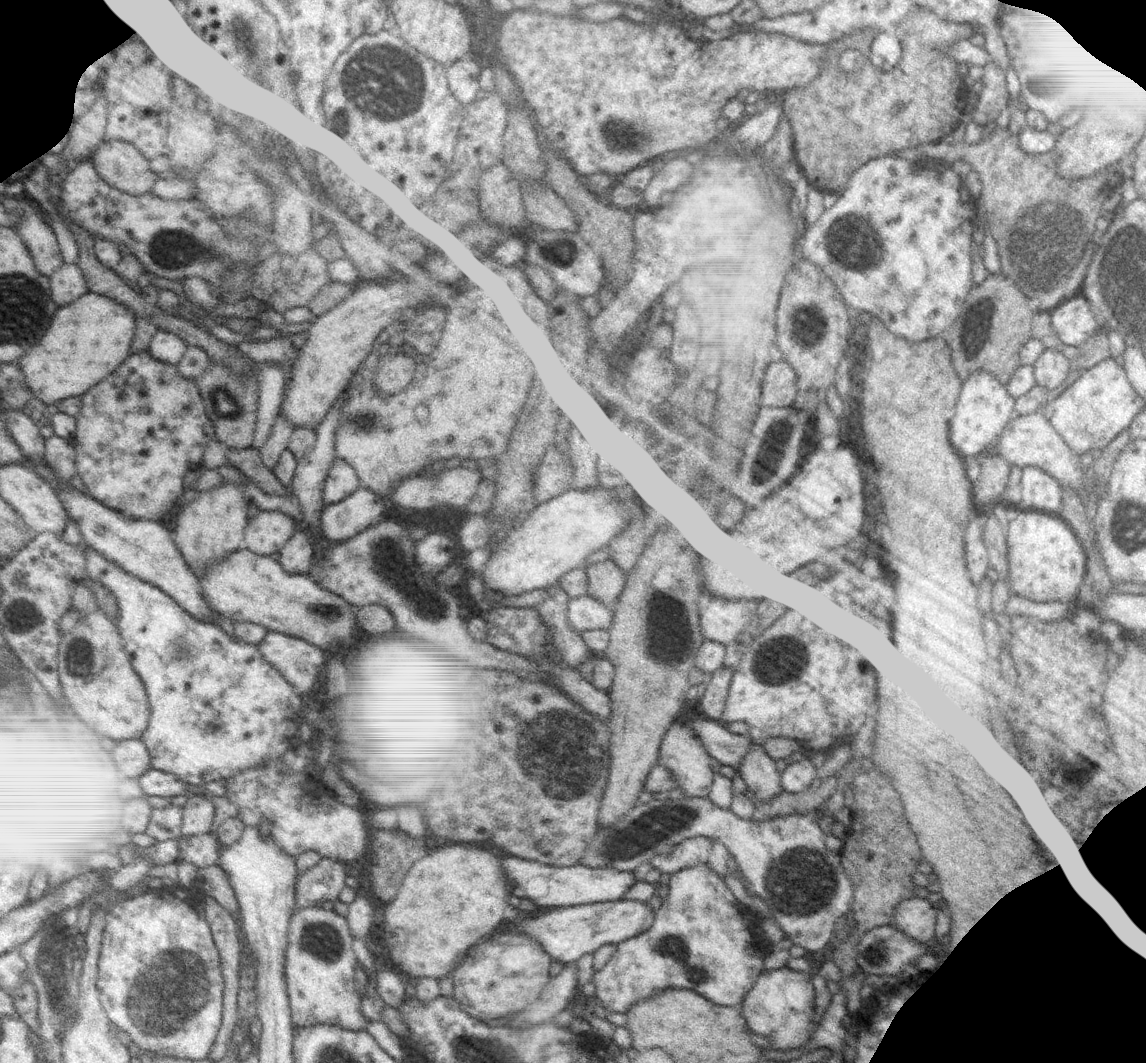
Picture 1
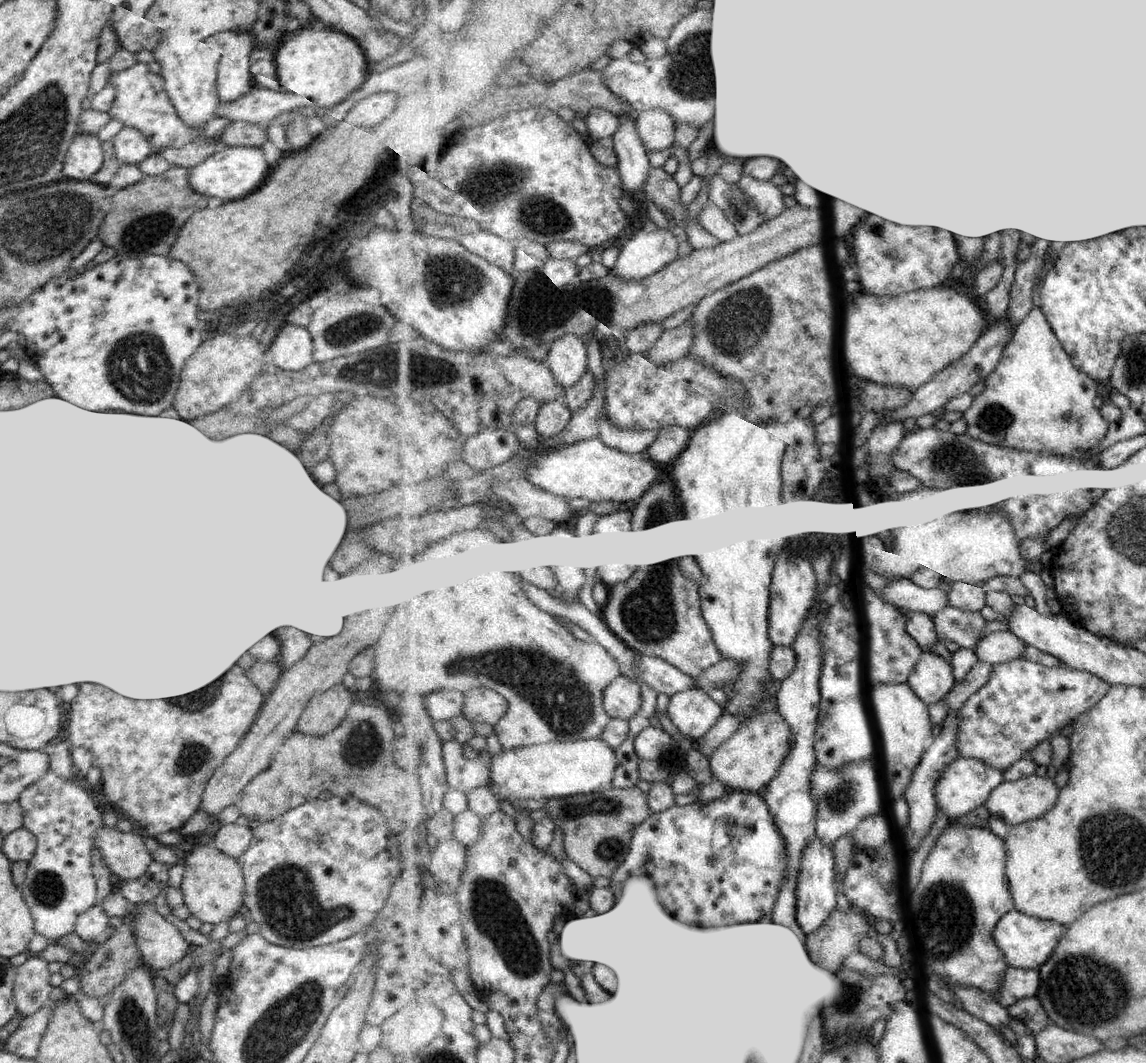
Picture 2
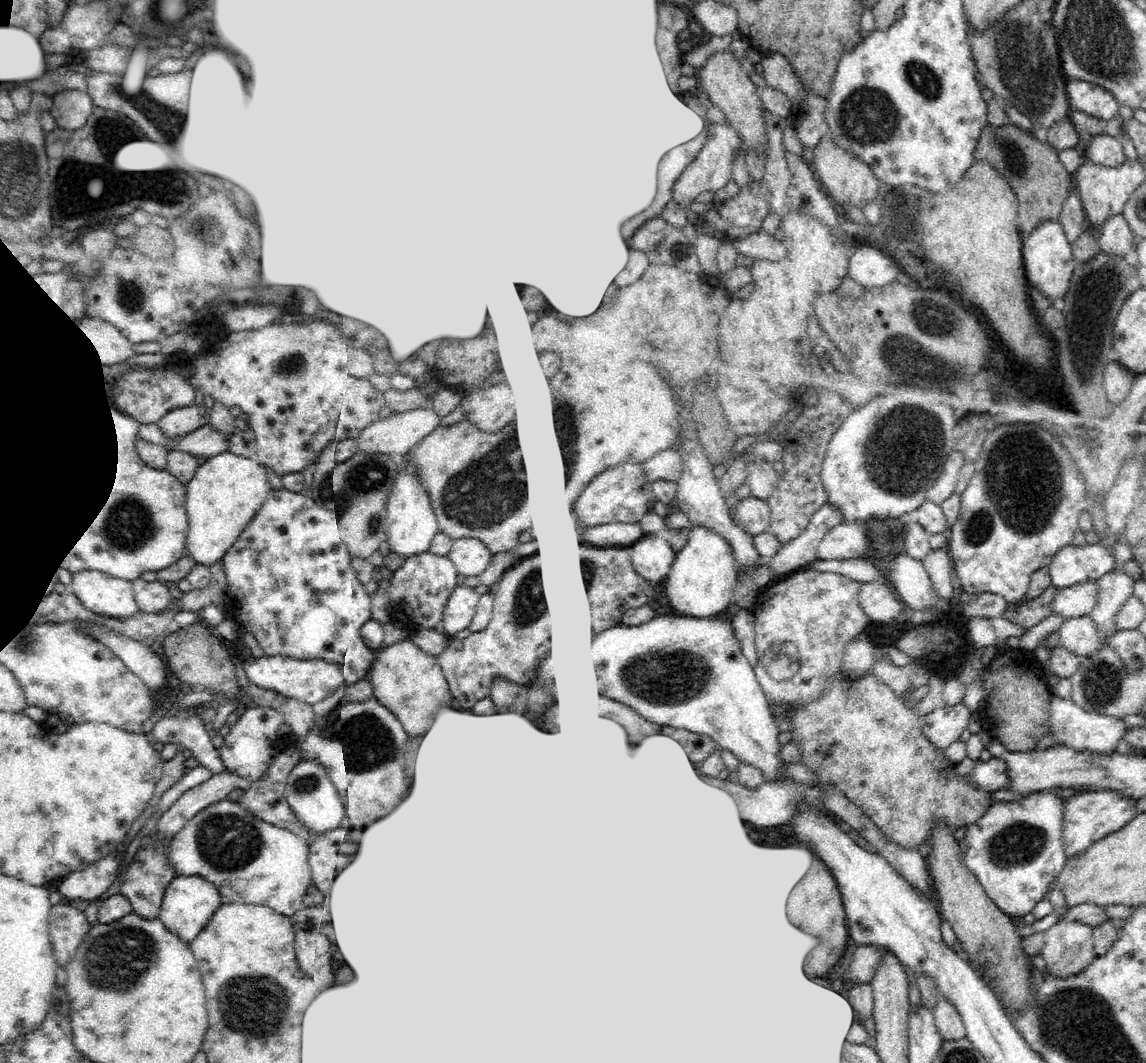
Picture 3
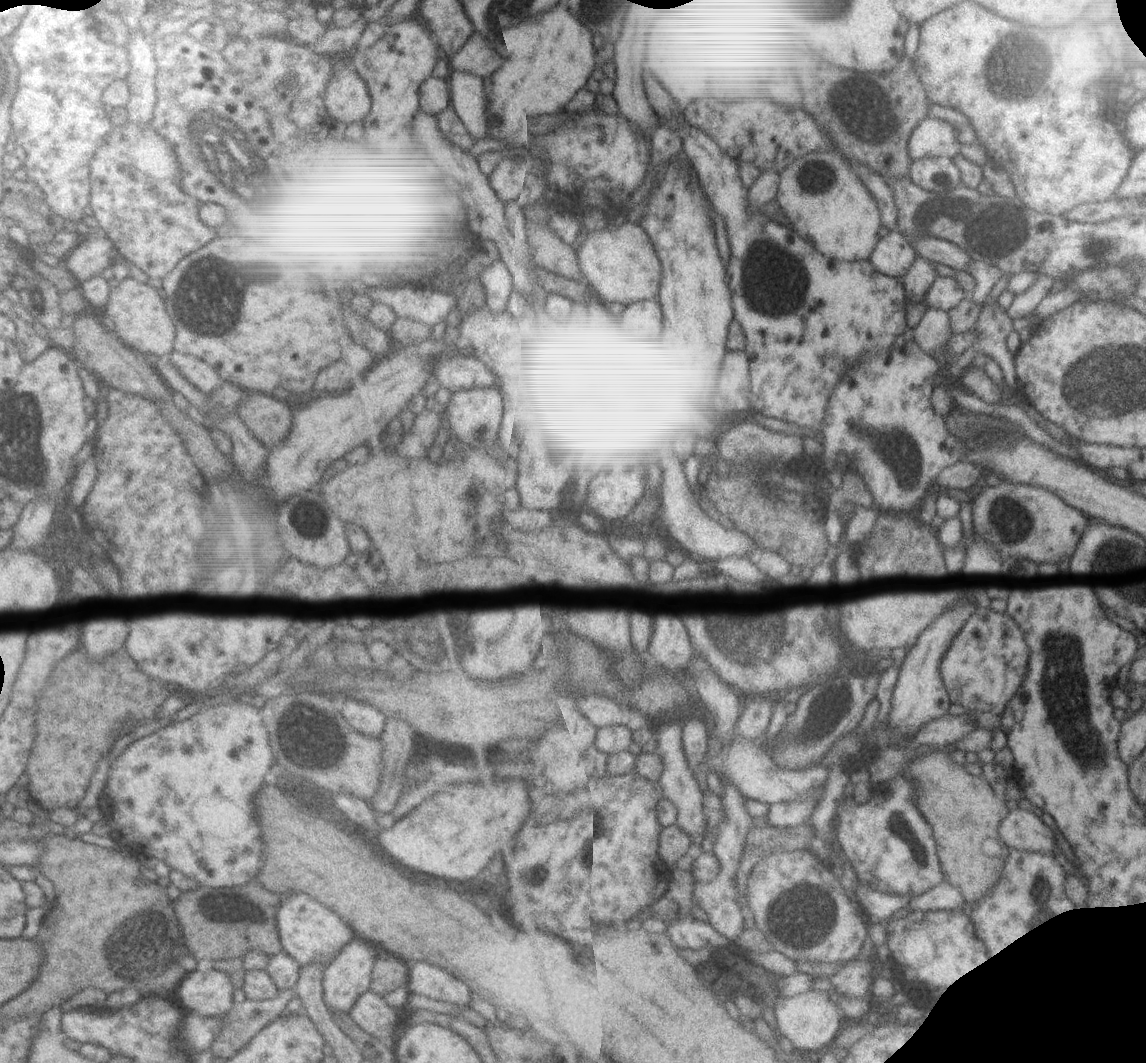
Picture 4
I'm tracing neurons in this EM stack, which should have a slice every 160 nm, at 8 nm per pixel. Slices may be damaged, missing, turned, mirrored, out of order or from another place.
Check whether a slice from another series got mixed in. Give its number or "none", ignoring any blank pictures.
none

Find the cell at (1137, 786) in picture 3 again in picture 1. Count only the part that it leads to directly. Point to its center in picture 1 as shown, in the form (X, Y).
(568, 934)

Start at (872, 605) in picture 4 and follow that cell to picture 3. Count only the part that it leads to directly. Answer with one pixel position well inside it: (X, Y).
(801, 913)

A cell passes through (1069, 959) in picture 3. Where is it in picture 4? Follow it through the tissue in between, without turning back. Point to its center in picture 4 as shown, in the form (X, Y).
(1021, 829)

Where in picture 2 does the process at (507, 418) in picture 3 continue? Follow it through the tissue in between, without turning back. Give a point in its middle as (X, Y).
(484, 706)

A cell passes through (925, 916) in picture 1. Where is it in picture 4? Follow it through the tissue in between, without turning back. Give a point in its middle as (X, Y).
(809, 1021)

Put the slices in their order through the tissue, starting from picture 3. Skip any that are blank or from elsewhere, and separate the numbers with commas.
3, 2, 1, 4

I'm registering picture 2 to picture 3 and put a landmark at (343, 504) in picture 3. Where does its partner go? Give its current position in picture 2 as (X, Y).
(597, 837)

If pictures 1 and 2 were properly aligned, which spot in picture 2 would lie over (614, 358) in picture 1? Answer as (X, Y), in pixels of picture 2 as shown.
(374, 516)

